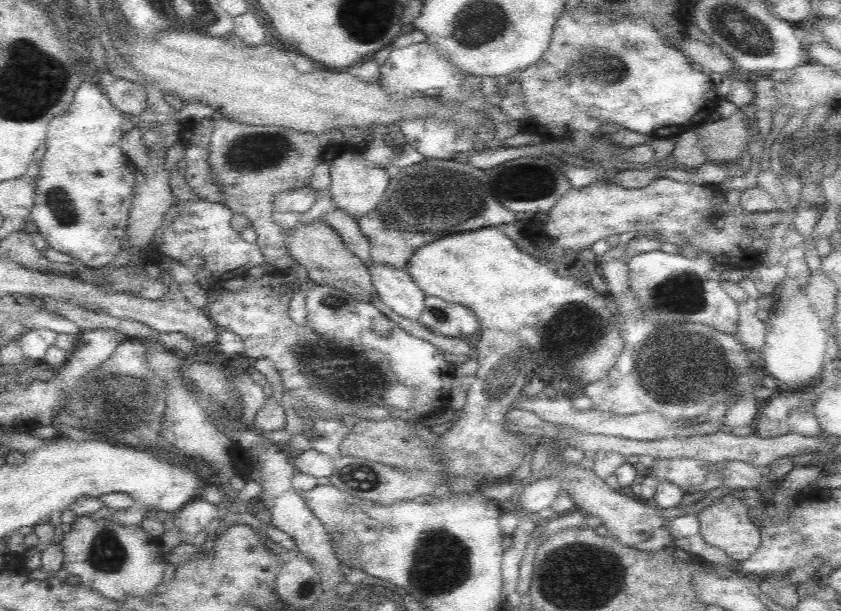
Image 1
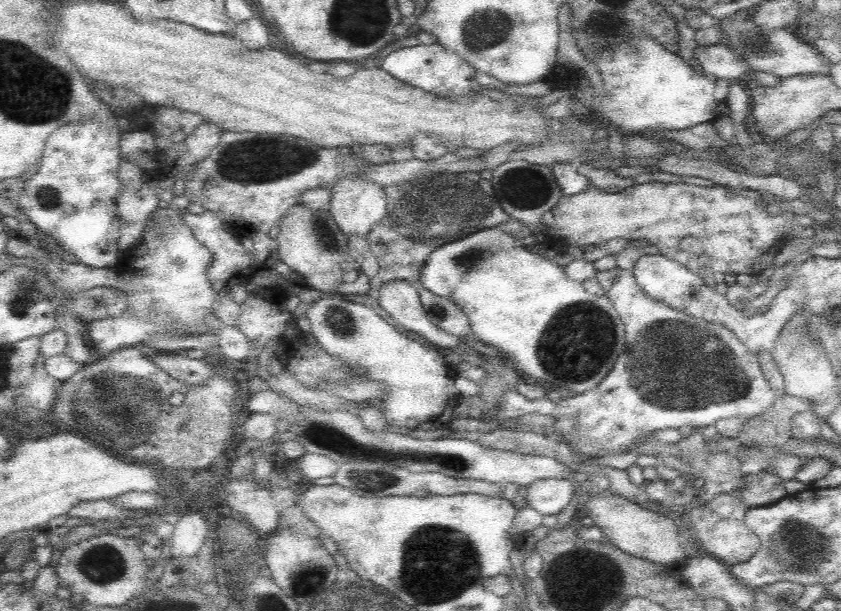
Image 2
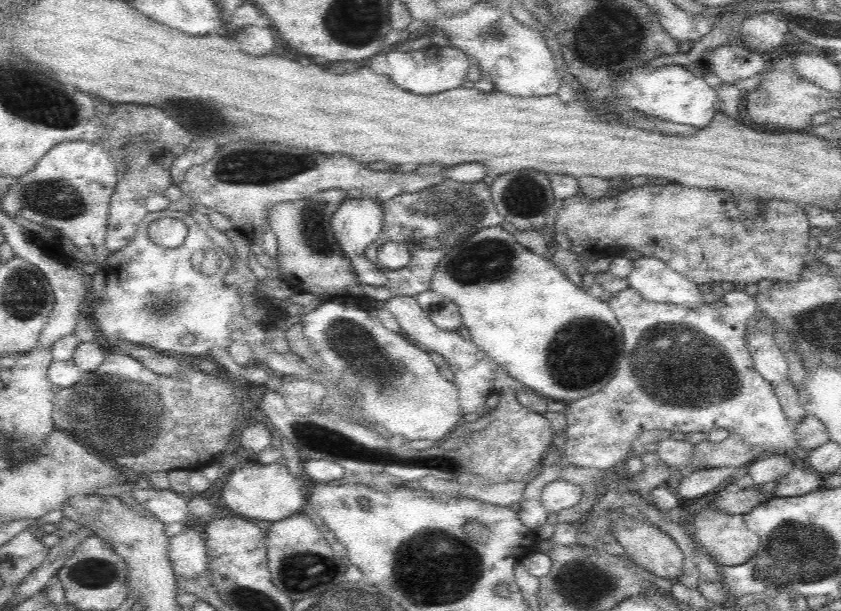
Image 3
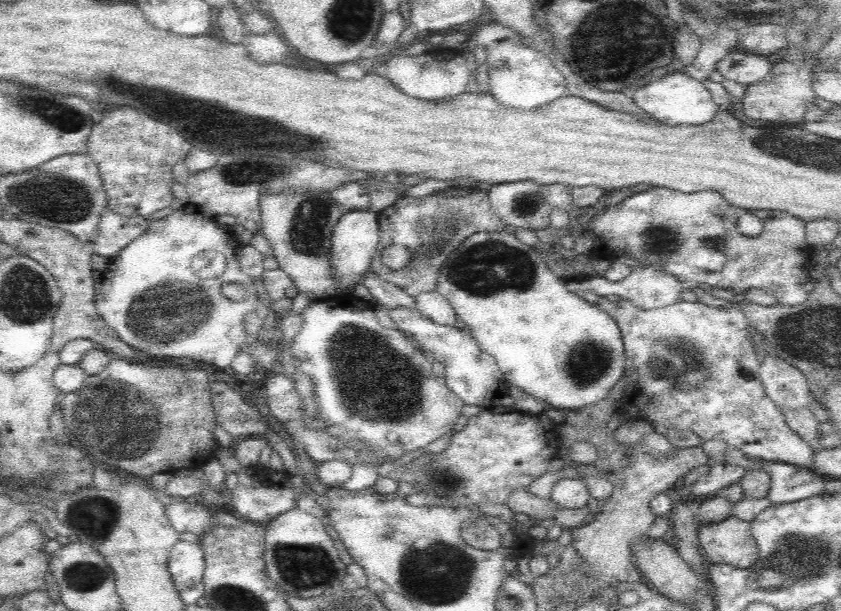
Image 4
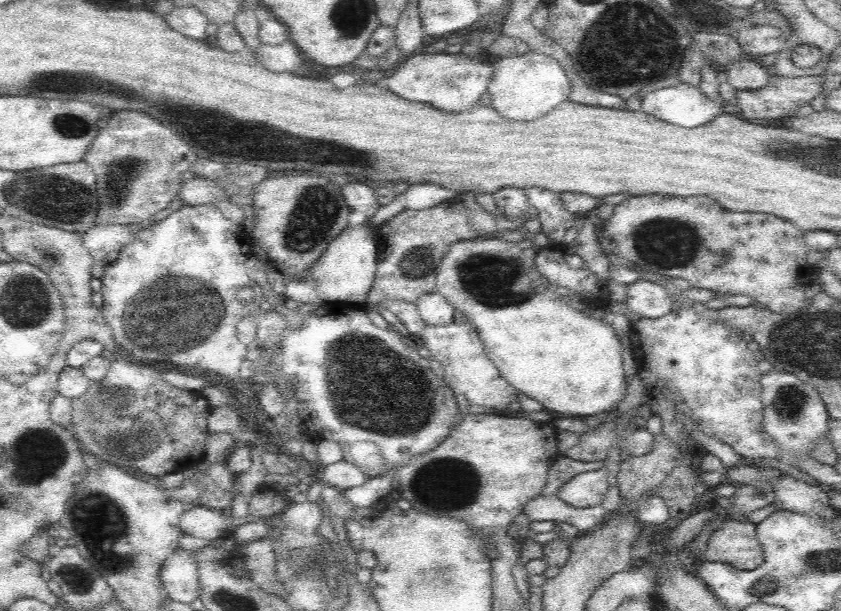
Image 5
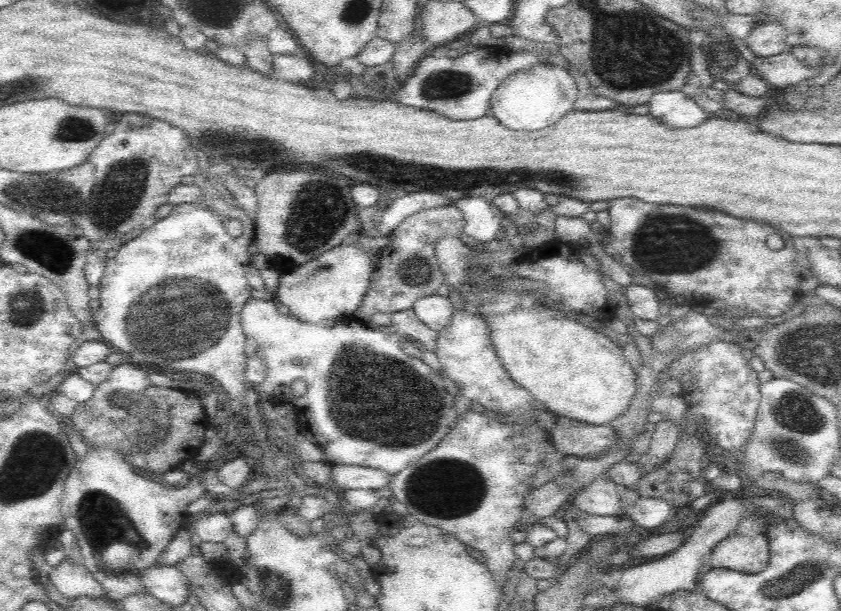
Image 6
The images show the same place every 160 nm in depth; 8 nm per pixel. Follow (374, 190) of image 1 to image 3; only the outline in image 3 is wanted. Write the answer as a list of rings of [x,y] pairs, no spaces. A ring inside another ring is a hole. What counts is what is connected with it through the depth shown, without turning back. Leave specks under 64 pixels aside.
[[[353,194],[342,201],[332,215],[333,235],[348,259],[365,254],[382,230],[383,210],[381,202],[372,198],[360,198]]]

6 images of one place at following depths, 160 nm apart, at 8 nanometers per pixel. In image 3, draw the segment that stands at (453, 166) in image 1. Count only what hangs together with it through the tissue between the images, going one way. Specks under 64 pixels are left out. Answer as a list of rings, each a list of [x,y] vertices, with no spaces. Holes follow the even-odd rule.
[[[445,179],[442,184],[424,188],[418,192],[398,194],[394,200],[381,203],[384,213],[380,236],[366,248],[365,258],[378,266],[377,253],[384,242],[401,242],[407,244],[412,260],[404,268],[390,270],[381,268],[387,276],[387,281],[380,286],[361,283],[362,294],[376,298],[375,300],[388,300],[402,295],[415,297],[420,292],[431,289],[431,280],[440,260],[452,252],[454,246],[466,240],[466,236],[474,236],[478,230],[488,226],[504,224],[504,218],[496,211],[491,199],[488,184],[489,180],[474,182],[474,184],[460,184],[454,180]]]

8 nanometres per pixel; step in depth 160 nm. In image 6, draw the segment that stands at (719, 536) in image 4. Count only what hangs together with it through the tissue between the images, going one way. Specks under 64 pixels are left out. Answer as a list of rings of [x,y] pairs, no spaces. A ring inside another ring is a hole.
[[[765,533],[736,535],[721,540],[708,557],[709,567],[725,568],[741,573],[762,572],[769,563],[769,540]]]

